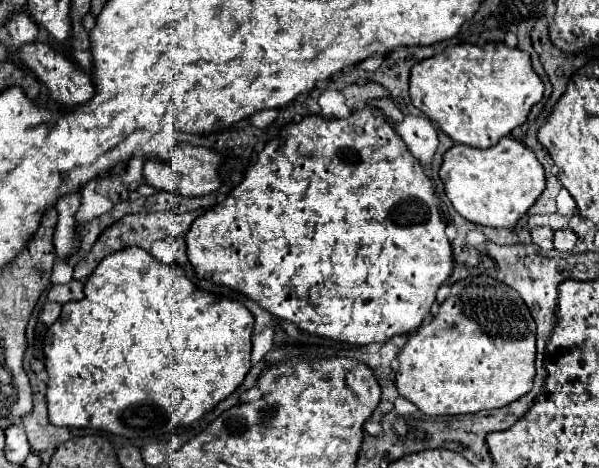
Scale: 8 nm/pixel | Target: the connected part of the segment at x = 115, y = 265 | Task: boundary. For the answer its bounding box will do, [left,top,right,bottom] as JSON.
[45,247,253,439]

